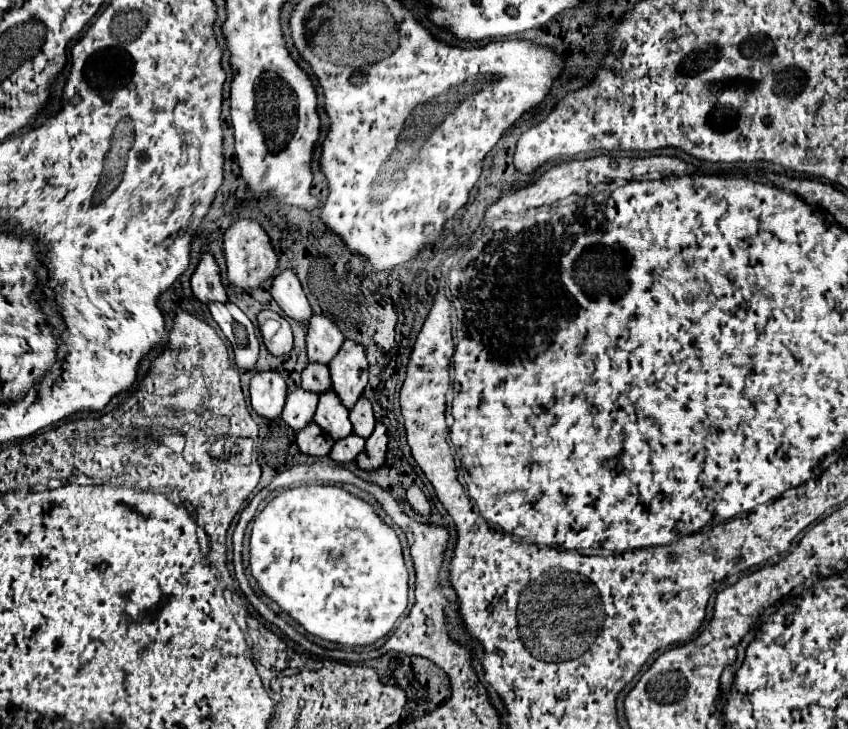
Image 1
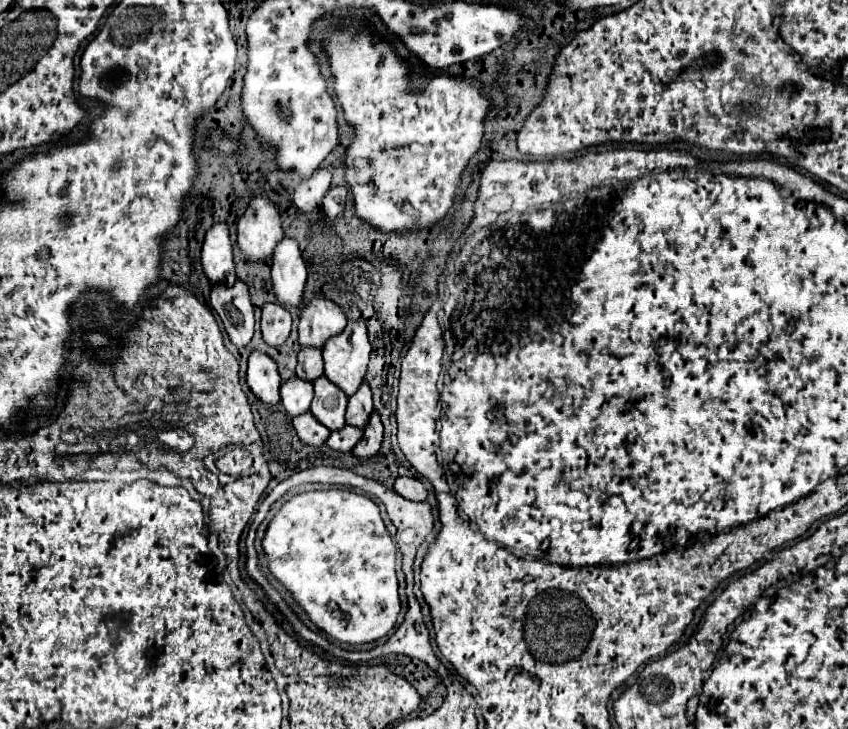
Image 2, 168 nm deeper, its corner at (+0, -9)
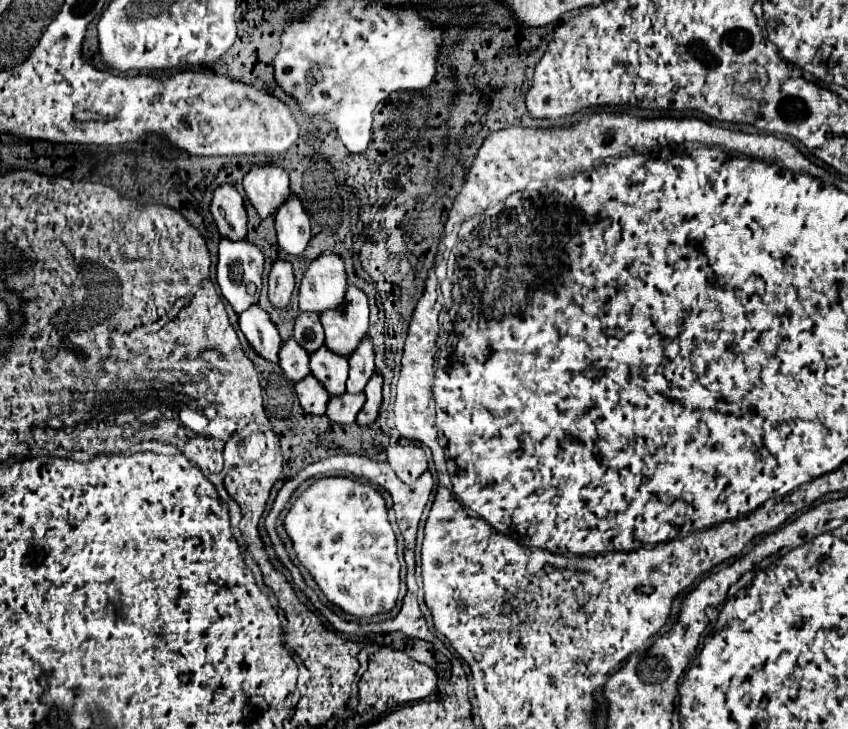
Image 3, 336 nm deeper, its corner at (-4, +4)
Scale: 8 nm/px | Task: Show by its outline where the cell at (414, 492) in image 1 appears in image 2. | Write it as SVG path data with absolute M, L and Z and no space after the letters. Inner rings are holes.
M399 477L395 481L395 491L409 501L423 503L427 499L427 489L419 479L413 479L413 477Z

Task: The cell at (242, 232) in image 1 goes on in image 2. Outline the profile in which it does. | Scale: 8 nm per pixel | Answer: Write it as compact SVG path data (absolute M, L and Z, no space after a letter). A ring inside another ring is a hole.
M255 197L243 217L237 221L237 247L243 253L247 263L259 263L265 261L267 257L273 255L275 245L283 239L283 229L281 229L281 219L277 207L263 197Z

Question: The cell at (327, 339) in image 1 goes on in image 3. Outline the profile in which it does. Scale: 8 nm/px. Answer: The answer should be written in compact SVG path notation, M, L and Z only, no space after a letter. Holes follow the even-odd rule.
M321 252L305 270L299 288L299 308L317 312L339 308L345 302L345 264L337 252Z

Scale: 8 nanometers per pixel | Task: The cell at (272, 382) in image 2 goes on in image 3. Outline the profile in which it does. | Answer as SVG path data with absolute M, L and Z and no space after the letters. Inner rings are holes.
M253 304L245 312L239 314L239 328L249 340L249 344L265 358L271 362L277 362L279 346L281 346L281 336L271 322L271 316L259 306Z

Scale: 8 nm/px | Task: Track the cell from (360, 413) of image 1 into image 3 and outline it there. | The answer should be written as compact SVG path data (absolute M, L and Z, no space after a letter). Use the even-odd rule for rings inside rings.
M369 334L359 342L359 346L351 352L349 356L349 378L347 378L347 390L351 394L363 392L365 382L369 382L369 374L373 374L375 364L373 364L375 352L373 352L373 342Z

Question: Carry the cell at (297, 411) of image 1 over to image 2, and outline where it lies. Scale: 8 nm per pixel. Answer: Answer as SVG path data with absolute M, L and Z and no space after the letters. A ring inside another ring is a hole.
M289 379L281 385L281 403L291 417L299 417L309 411L313 401L313 385L301 379Z

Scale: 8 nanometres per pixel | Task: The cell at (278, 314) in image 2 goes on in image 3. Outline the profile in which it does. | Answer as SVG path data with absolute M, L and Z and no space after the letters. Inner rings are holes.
M275 260L269 272L269 300L277 308L289 304L293 292L293 268L287 260Z

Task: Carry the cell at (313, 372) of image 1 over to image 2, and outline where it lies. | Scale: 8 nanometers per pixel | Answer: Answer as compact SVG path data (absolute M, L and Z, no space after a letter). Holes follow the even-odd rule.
M301 349L299 363L297 363L297 377L303 381L315 381L323 375L323 357L321 351Z

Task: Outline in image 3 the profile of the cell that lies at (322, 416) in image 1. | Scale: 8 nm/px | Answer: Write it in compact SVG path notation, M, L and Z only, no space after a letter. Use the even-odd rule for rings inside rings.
M321 346L311 352L311 374L327 388L331 396L345 392L347 370L347 358L331 352L327 346Z

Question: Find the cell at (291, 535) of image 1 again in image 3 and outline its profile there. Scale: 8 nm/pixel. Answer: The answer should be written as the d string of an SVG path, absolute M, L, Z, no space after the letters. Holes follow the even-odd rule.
M331 476L317 480L307 488L289 508L285 516L285 530L293 540L297 558L313 574L325 596L351 616L375 616L385 614L395 606L399 594L399 560L393 528L387 520L387 508L383 496L369 484L353 478Z

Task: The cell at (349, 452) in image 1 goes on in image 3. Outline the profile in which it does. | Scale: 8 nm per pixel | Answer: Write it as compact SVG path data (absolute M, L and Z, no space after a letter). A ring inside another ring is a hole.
M341 394L341 396L331 396L327 402L327 416L333 422L339 424L351 424L355 422L357 412L361 410L361 406L365 404L365 394Z

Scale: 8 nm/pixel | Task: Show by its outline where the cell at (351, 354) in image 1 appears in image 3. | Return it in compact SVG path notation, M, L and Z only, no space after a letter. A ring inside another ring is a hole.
M347 284L345 306L341 310L321 312L321 324L325 328L325 344L337 354L349 358L351 350L369 330L369 304L367 296L353 284Z

